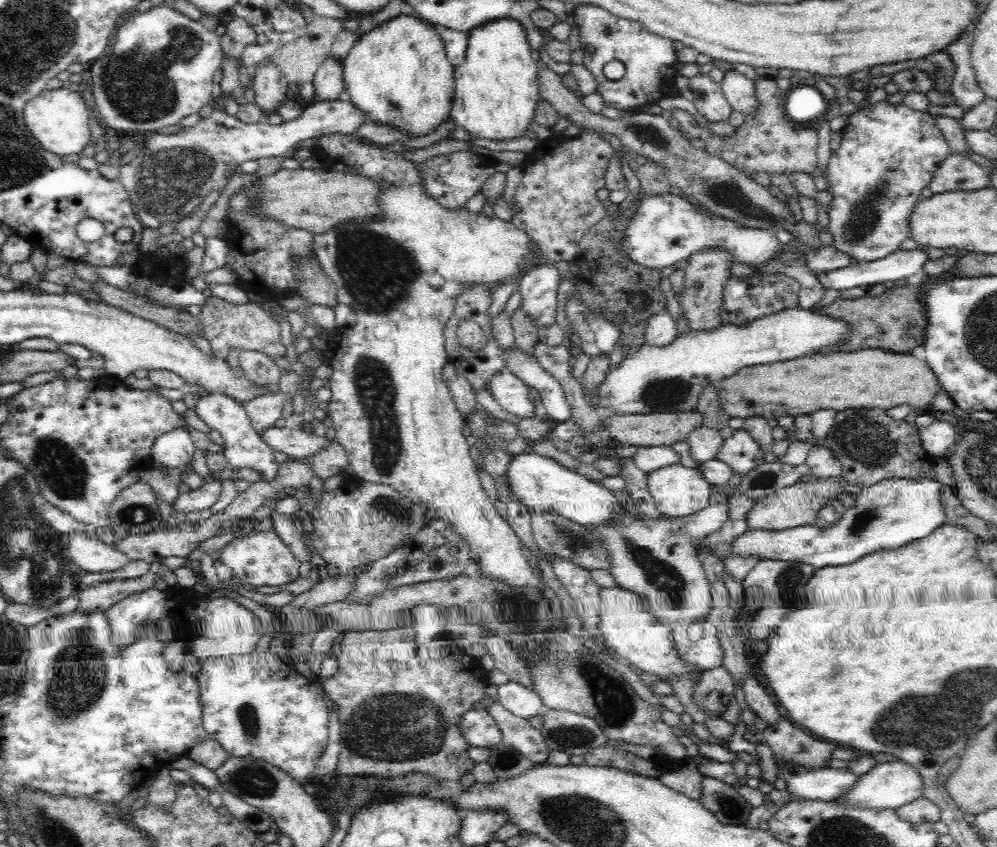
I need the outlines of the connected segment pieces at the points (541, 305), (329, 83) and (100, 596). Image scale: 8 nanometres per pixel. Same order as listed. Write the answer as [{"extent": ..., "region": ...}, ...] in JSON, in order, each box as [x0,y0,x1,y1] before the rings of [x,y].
[{"extent":[520,263,561,326],"region":[[[554,263],[534,266],[526,272],[520,283],[522,309],[531,316],[534,326],[548,326],[555,322],[557,296],[561,281]]]},{"extent":[313,56,343,101],"region":[[[326,56],[316,74],[313,76],[315,96],[322,101],[335,101],[342,97],[343,87],[343,63],[333,56]]]},{"extent":[76,571,158,614],"region":[[[148,571],[135,579],[108,581],[85,590],[79,590],[76,594],[80,599],[77,611],[88,614],[88,612],[108,610],[113,604],[124,600],[132,593],[152,588],[156,584],[157,578],[158,572]]]}]

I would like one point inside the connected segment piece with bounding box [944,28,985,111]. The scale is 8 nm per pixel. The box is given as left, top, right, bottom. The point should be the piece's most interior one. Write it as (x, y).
(964, 87)

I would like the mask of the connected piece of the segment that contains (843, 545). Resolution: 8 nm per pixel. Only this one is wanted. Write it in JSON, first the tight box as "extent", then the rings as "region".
{"extent":[729,477,945,569],"region":[[[892,477],[881,480],[878,484],[861,488],[856,499],[856,505],[846,509],[844,514],[830,526],[810,524],[781,531],[747,529],[731,544],[729,554],[794,561],[810,564],[818,569],[849,565],[870,553],[880,552],[882,549],[900,548],[904,544],[920,540],[945,521],[940,500],[940,483],[928,477],[919,479]]]}

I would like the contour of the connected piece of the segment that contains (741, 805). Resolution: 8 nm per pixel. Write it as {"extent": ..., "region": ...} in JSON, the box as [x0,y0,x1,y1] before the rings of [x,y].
{"extent":[698,776,752,826],"region":[[[699,776],[698,779],[703,782],[699,801],[722,824],[740,826],[744,824],[744,820],[748,820],[752,806],[733,788],[732,784],[711,777]]]}

